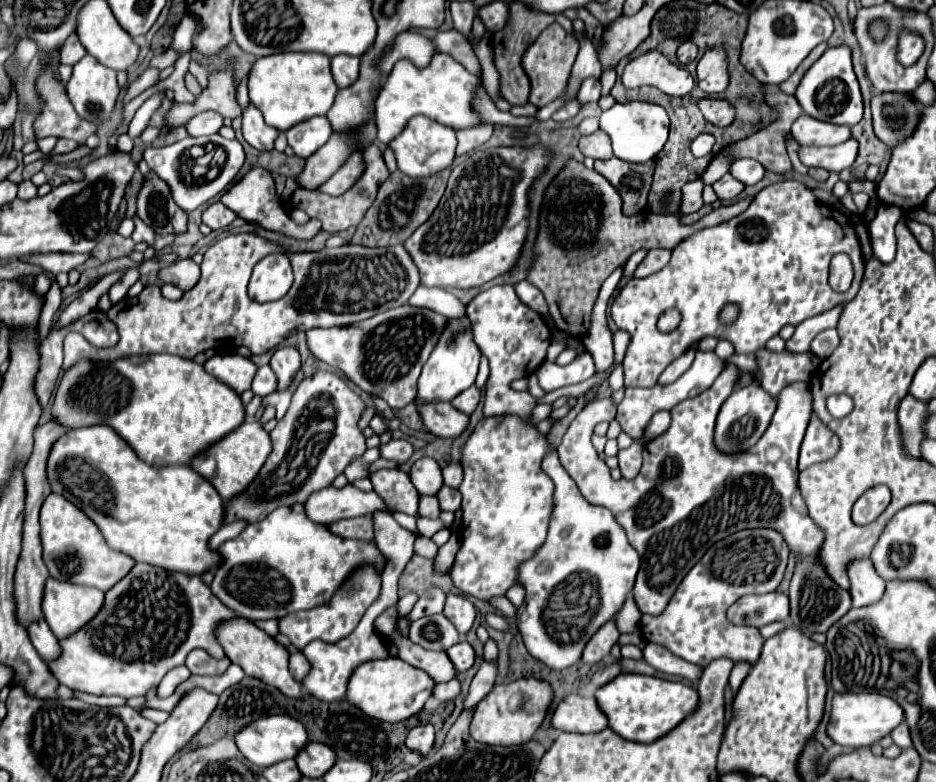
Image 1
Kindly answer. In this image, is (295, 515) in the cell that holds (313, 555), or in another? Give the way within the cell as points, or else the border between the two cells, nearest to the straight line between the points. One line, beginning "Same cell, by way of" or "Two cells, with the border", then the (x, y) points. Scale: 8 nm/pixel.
Same cell, by way of (317, 552)

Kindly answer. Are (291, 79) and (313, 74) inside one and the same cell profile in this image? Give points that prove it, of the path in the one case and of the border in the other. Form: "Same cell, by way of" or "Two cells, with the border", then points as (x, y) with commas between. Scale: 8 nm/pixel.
Same cell, by way of (302, 79)

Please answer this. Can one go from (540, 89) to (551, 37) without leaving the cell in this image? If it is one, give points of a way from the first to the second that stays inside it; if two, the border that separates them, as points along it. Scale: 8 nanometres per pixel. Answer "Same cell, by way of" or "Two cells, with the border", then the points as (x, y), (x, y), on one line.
Same cell, by way of (541, 89)

